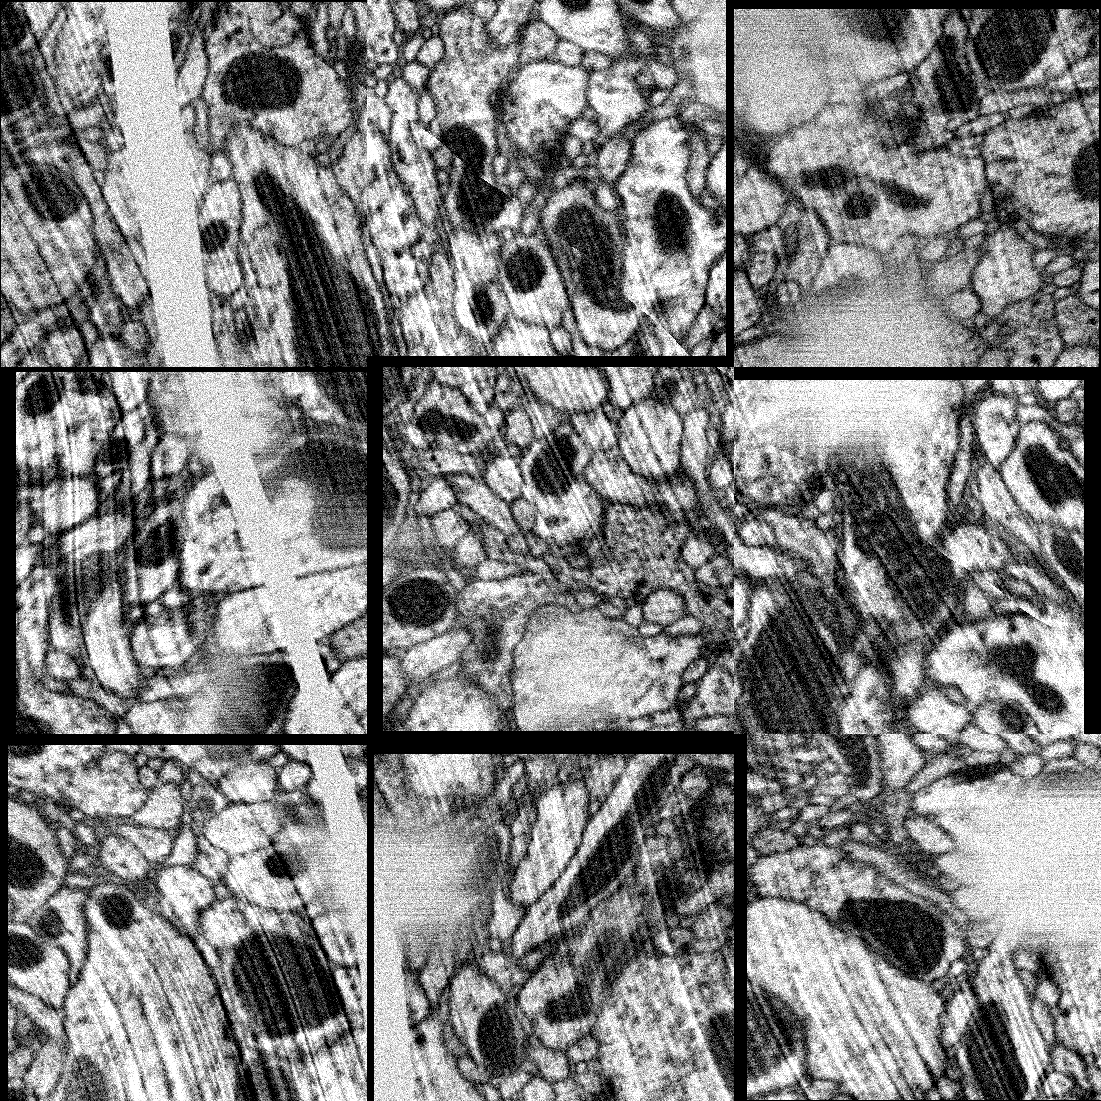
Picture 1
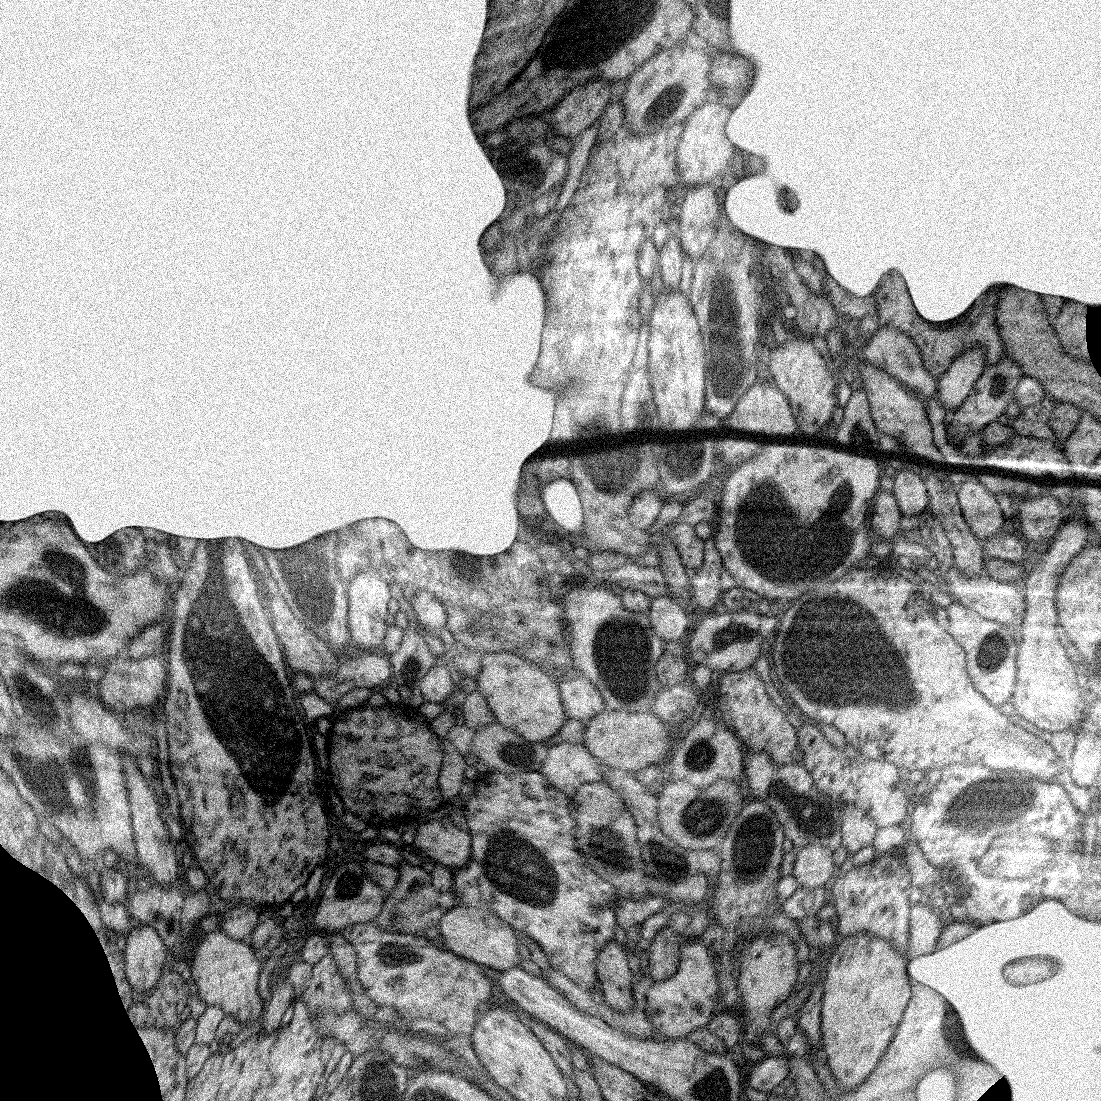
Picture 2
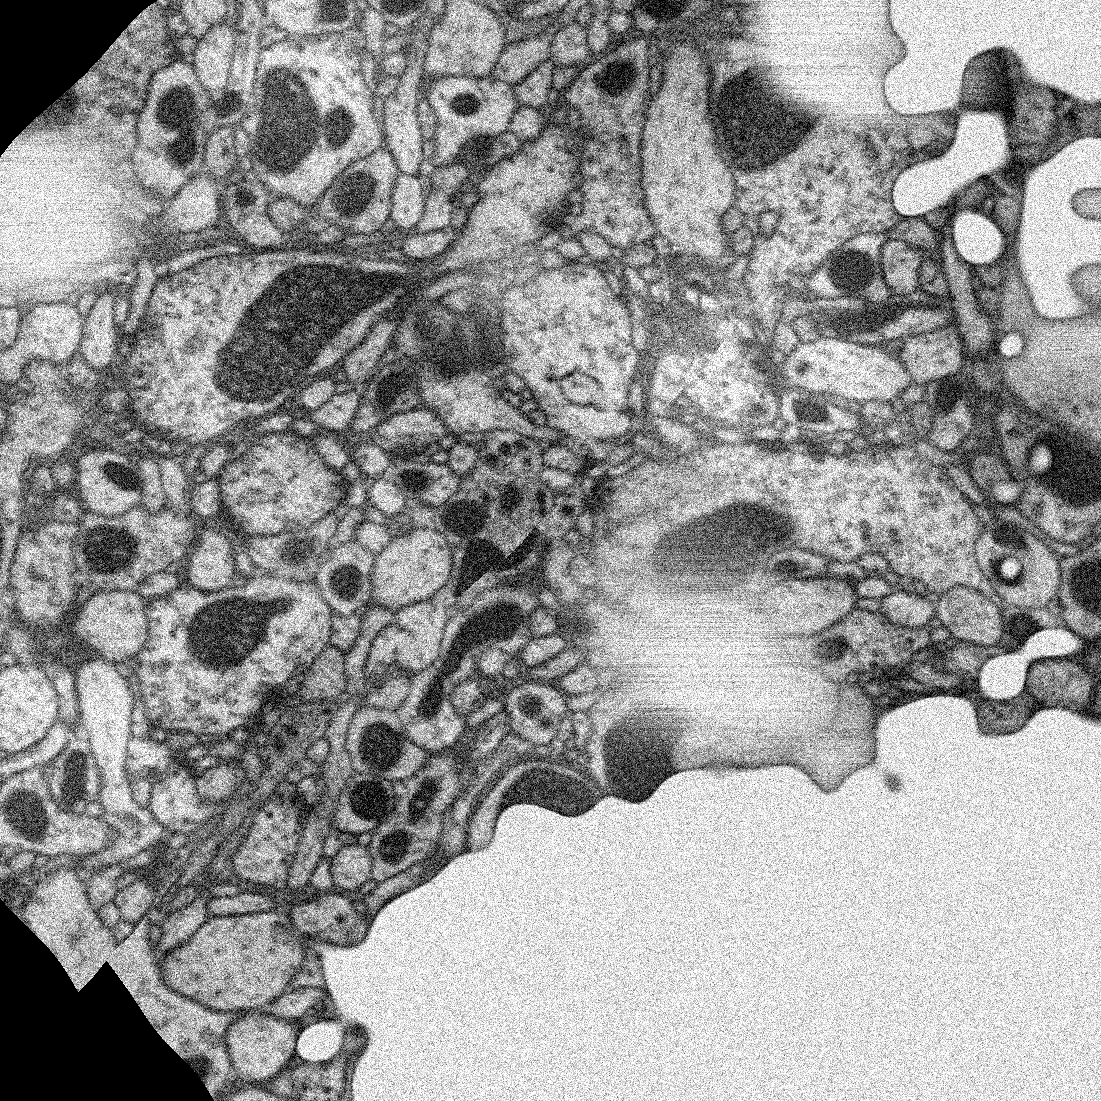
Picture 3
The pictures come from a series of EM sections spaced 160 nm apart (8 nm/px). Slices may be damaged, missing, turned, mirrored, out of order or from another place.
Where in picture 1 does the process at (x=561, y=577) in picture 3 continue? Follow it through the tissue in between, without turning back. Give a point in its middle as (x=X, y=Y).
(x=473, y=493)

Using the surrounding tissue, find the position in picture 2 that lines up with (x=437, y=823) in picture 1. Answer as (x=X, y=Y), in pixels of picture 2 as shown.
(x=558, y=275)

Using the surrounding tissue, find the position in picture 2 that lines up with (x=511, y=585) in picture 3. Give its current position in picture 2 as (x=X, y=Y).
(x=593, y=632)

